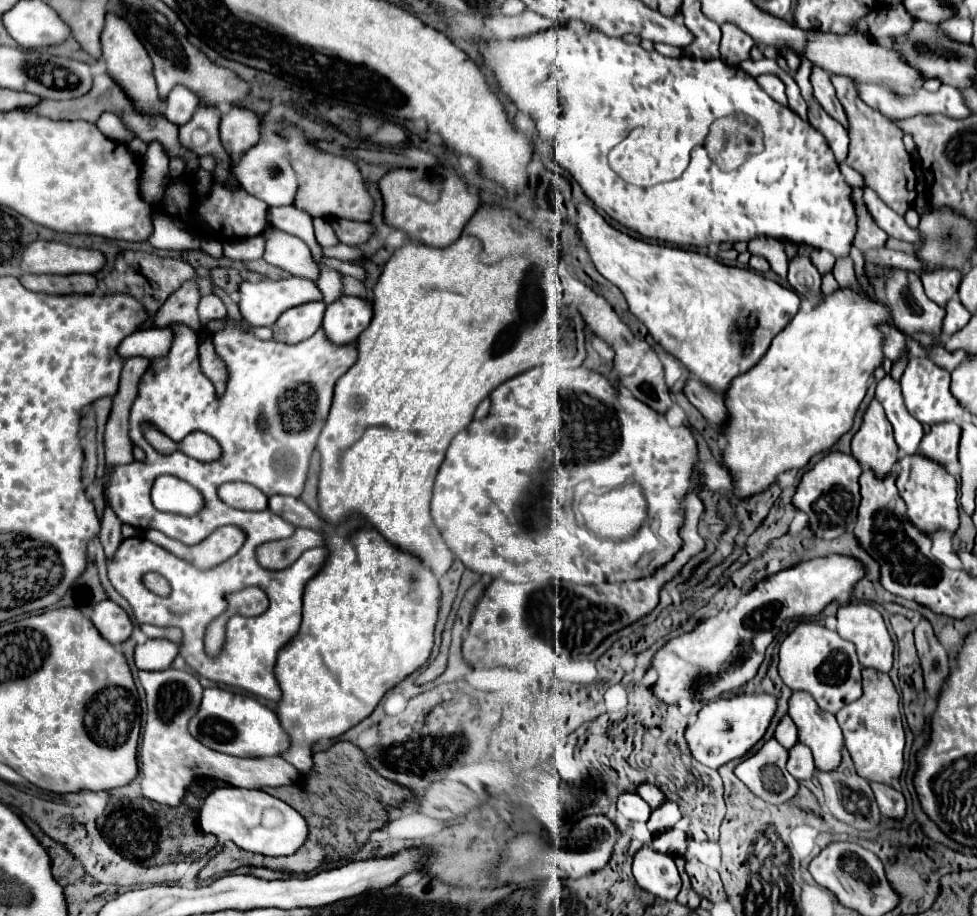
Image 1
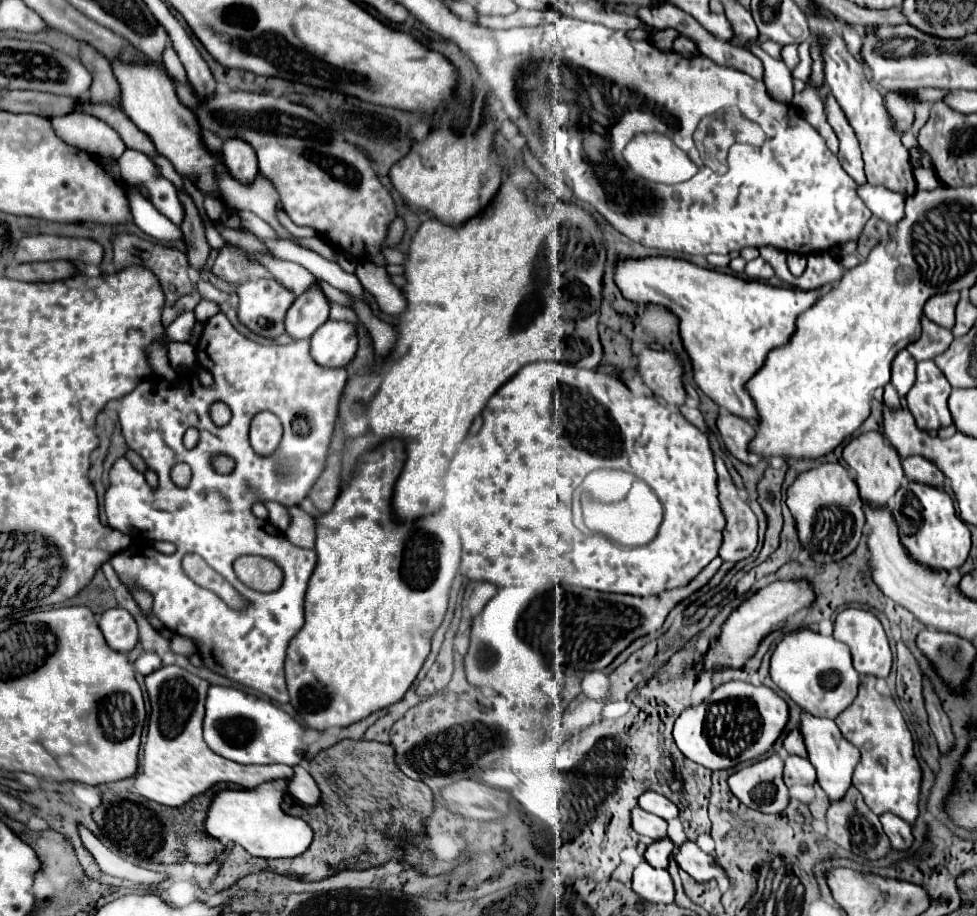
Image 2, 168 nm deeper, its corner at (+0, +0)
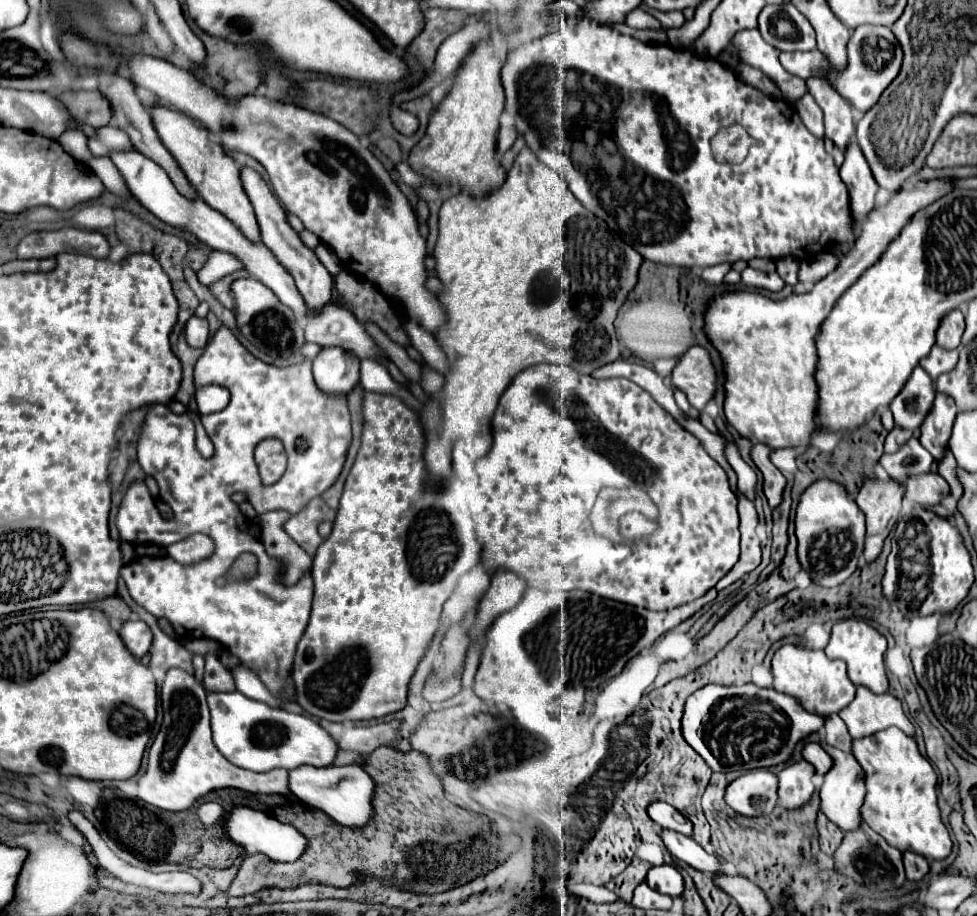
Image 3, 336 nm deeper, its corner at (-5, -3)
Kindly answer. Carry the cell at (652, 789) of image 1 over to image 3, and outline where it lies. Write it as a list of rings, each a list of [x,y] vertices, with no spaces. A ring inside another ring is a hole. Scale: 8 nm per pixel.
[[[655,801],[649,805],[649,817],[657,825],[667,827],[667,829],[675,829],[683,835],[691,835],[691,831],[693,831],[691,821],[687,817],[683,817],[681,811],[677,811],[675,807],[671,807],[669,803],[663,803],[663,801]]]

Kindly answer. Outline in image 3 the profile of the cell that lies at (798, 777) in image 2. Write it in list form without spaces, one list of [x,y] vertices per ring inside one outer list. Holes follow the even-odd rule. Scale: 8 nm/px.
[[[807,761],[787,765],[779,773],[779,803],[787,809],[801,807],[803,803],[807,803],[815,791],[813,775],[815,767],[811,767],[811,763]]]

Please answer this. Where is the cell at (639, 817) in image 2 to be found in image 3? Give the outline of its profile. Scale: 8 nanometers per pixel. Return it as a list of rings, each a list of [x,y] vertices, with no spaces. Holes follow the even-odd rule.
[[[659,827],[659,837],[663,841],[663,845],[667,847],[667,851],[677,857],[679,861],[685,861],[687,865],[695,867],[697,871],[703,871],[703,873],[723,873],[723,867],[719,865],[719,861],[705,853],[703,847],[699,847],[691,837],[687,835],[679,835],[671,829],[665,829],[665,827]]]

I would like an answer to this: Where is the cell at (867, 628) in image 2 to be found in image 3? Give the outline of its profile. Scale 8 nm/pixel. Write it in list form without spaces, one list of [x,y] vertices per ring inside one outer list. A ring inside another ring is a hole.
[[[843,619],[833,625],[831,631],[831,641],[825,647],[827,657],[831,659],[843,659],[847,663],[847,673],[849,679],[855,681],[855,685],[865,685],[875,693],[885,693],[889,689],[889,679],[887,679],[887,669],[883,655],[887,651],[887,639],[883,633],[873,629],[869,623],[861,619]]]

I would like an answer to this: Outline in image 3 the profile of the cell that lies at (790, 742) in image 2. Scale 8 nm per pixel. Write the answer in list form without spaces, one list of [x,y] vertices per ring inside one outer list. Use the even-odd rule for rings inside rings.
[[[807,743],[807,745],[801,749],[801,755],[803,755],[805,761],[809,761],[809,763],[815,767],[815,771],[817,771],[819,775],[823,775],[823,773],[827,771],[827,767],[831,767],[831,757],[825,755],[825,751],[823,751],[817,743]]]

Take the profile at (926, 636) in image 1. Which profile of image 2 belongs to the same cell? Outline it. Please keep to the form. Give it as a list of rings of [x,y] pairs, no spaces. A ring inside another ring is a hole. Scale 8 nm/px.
[[[924,678],[924,698],[926,698],[926,710],[930,716],[930,728],[932,734],[936,736],[936,742],[940,746],[942,754],[948,754],[954,748],[954,734],[952,734],[952,726],[948,716],[944,714],[938,696],[934,694],[928,678]]]

